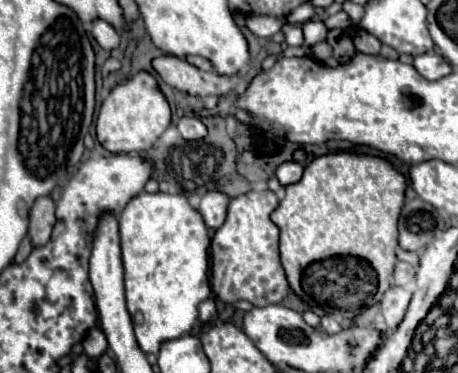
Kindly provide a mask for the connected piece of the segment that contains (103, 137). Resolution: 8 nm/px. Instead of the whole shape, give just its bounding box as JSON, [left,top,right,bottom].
[97,71,171,153]

